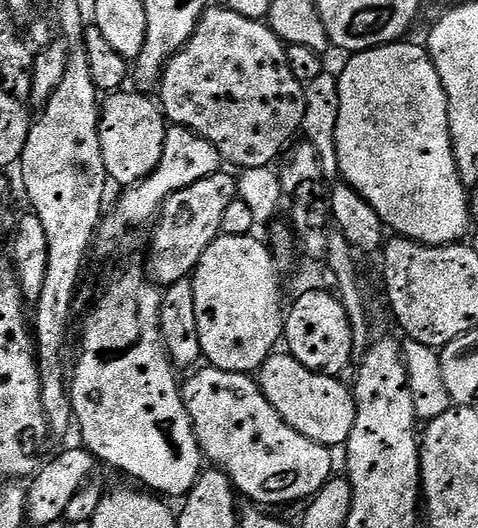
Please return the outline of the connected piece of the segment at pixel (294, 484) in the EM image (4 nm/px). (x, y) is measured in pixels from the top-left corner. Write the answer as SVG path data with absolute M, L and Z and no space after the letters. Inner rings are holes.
M203 367L181 389L201 453L226 472L235 489L249 501L256 502L260 497L286 504L315 496L333 477L333 451L290 427L249 373ZM260 480L265 480L263 488Z

